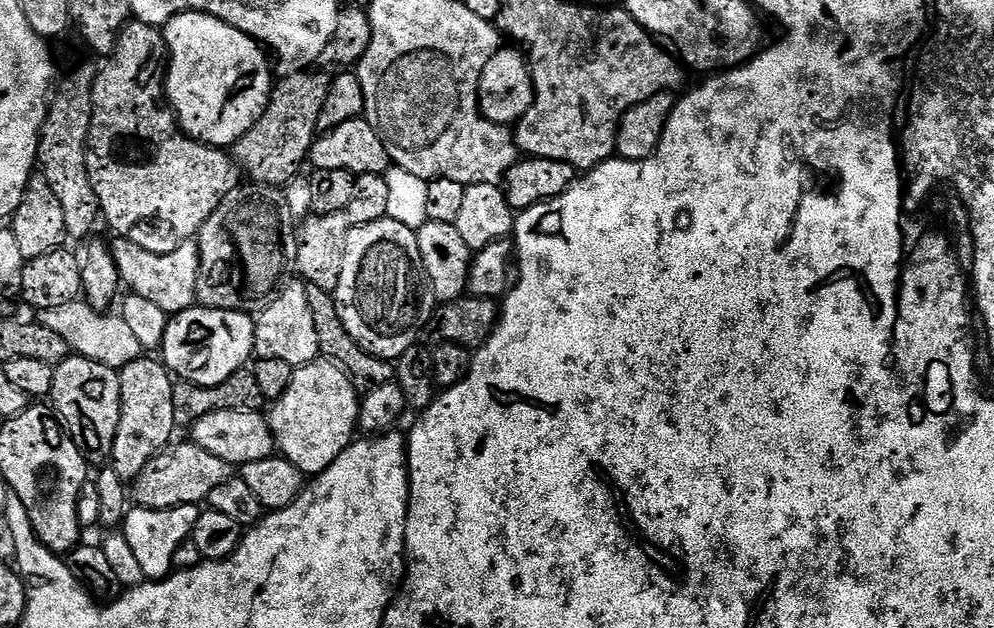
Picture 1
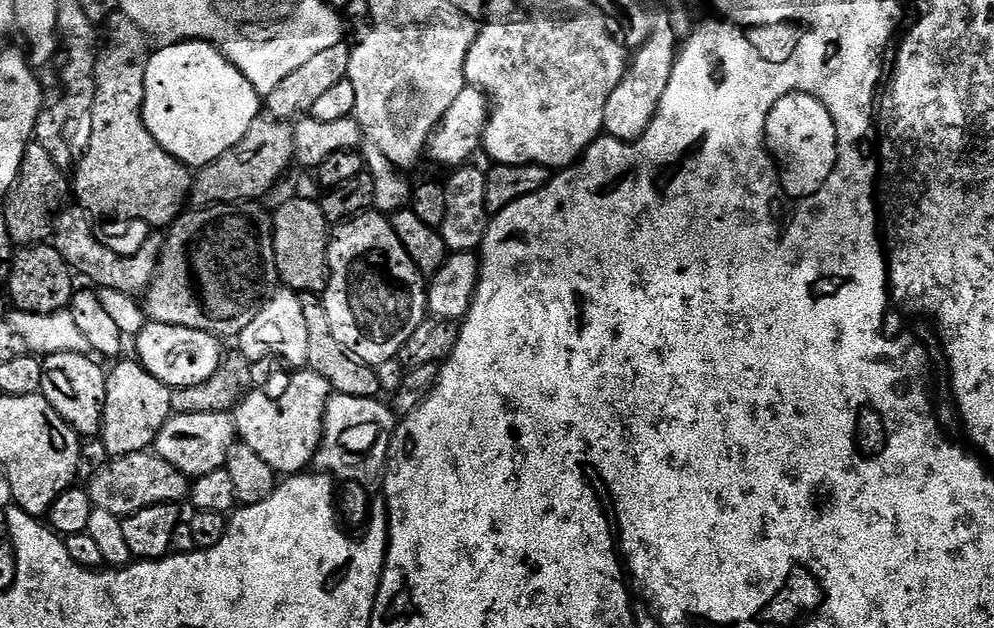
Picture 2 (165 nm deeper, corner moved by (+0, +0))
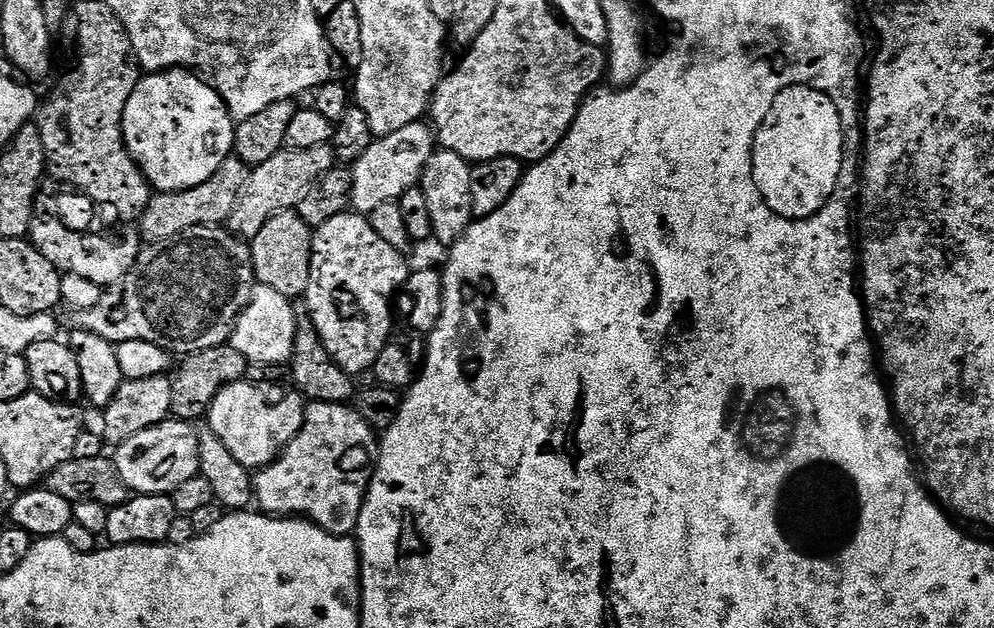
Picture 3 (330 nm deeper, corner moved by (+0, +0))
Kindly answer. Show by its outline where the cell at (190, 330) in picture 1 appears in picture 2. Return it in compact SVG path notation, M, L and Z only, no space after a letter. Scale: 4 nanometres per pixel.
M145 323L143 330L134 338L135 359L146 371L167 384L173 390L191 390L196 384L205 384L218 370L222 359L221 337L211 336L202 330L186 330L186 326L166 326L165 324Z

